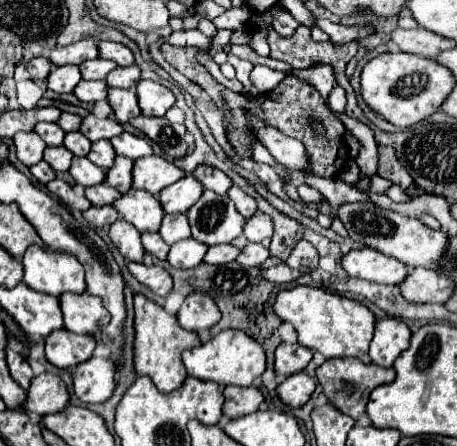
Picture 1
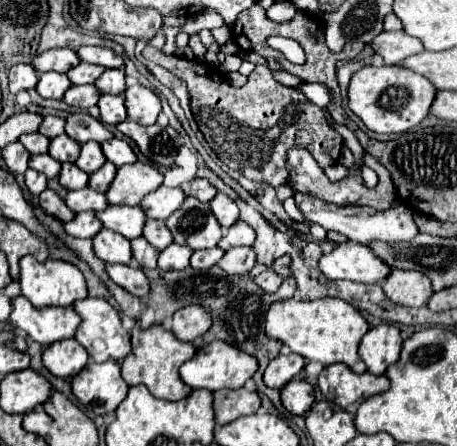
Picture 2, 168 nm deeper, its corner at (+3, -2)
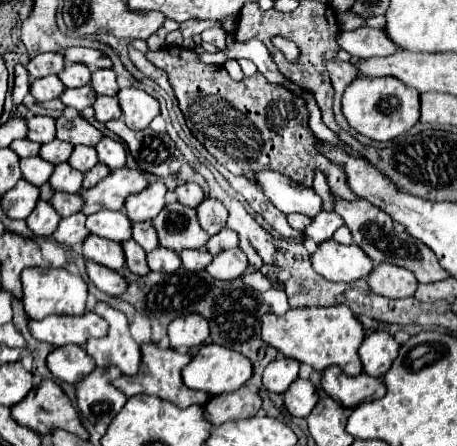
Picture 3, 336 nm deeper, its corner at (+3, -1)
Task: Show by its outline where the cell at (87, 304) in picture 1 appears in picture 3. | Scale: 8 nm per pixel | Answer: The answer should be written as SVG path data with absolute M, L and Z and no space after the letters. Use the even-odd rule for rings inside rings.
M96 303L94 311L106 317L110 329L106 337L88 341L86 351L92 355L98 367L116 365L124 375L136 375L140 367L140 345L130 335L126 315L108 307L106 303Z

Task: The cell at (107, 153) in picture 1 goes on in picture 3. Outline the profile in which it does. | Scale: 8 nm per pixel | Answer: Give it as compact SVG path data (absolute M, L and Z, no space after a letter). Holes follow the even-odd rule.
M74 147L68 163L80 171L80 173L86 173L88 169L92 169L96 163L98 163L98 157L96 157L96 149L94 147Z

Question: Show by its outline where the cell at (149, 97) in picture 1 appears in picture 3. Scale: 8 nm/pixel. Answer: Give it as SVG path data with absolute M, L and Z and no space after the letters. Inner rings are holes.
M136 87L120 89L118 91L118 103L120 103L120 109L122 109L124 123L132 131L146 129L148 123L160 113L158 101L152 95L148 95L146 91L136 89Z

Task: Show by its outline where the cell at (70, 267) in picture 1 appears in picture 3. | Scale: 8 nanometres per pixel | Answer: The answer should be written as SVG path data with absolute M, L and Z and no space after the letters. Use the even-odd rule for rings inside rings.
M24 269L22 271L22 303L30 319L40 321L48 315L84 315L88 287L80 275L70 273L68 269Z

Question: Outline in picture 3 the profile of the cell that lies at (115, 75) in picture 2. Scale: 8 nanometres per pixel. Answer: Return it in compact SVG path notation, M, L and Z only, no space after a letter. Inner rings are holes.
M96 69L92 73L92 87L98 95L110 95L114 97L118 93L116 73L112 69Z

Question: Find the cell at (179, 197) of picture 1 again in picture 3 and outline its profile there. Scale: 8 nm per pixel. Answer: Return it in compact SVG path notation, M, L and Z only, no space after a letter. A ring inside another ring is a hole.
M154 181L148 185L148 189L126 197L124 203L124 213L132 223L136 221L152 221L160 209L164 209L164 195L166 195L166 185L162 181Z

